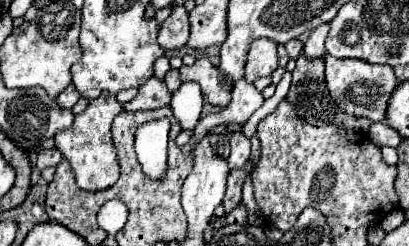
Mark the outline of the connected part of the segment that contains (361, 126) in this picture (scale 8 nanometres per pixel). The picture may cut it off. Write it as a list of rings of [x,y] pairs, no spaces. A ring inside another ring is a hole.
[[[304,51],[296,59],[296,69],[292,73],[292,87],[290,87],[286,99],[296,105],[298,113],[302,117],[306,117],[310,125],[330,125],[330,123],[334,123],[334,125],[342,125],[342,127],[348,127],[348,129],[354,129],[354,131],[368,131],[370,125],[372,125],[372,121],[352,117],[352,115],[340,111],[336,107],[336,103],[330,99],[330,93],[328,93],[328,87],[326,87],[326,81],[324,81],[324,59],[306,59]]]

